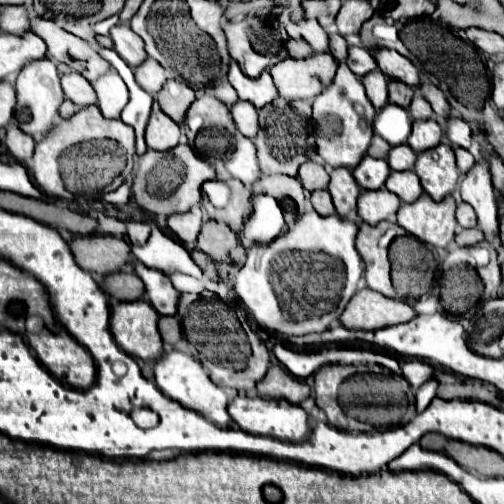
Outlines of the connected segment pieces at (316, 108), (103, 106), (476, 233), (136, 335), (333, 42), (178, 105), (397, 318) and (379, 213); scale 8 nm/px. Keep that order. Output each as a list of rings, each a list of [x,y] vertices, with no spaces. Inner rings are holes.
[[[341,63],[333,83],[313,101],[313,121],[317,135],[317,153],[331,167],[355,169],[361,157],[367,153],[367,147],[373,137],[373,117],[375,107],[371,105],[359,77]]]
[[[109,69],[105,75],[101,75],[97,81],[91,83],[91,87],[97,93],[97,105],[101,113],[109,119],[117,119],[121,115],[121,109],[127,105],[129,93],[115,69]]]
[[[459,229],[455,241],[457,241],[457,245],[461,245],[461,247],[477,245],[479,241],[483,241],[483,233],[481,233],[479,229]]]
[[[145,299],[121,301],[111,309],[111,333],[117,345],[131,357],[143,361],[157,359],[163,353],[157,319],[159,313]]]
[[[339,33],[329,35],[329,53],[337,61],[345,61],[345,57],[347,57],[347,41],[345,41],[343,35],[339,35]]]
[[[171,79],[171,81],[167,81],[167,83],[163,85],[163,89],[157,93],[157,101],[159,101],[161,109],[163,109],[173,121],[181,123],[183,117],[185,117],[185,113],[187,113],[187,109],[189,109],[189,105],[195,101],[195,91],[193,91],[189,85]]]
[[[369,287],[357,291],[341,315],[347,329],[381,329],[385,325],[399,325],[417,317],[417,311],[405,301],[385,297]]]
[[[387,189],[377,191],[361,191],[361,197],[357,199],[357,211],[361,221],[369,225],[377,225],[379,221],[391,217],[397,213],[401,205],[401,199]]]

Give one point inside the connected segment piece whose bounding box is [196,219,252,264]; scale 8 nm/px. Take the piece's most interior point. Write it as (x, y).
(216, 239)

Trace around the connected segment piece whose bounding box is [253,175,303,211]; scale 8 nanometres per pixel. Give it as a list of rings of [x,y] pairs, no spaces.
[[[263,175],[259,181],[253,183],[253,193],[271,195],[275,199],[291,197],[297,203],[299,211],[303,211],[303,185],[295,177],[287,177],[287,175]]]

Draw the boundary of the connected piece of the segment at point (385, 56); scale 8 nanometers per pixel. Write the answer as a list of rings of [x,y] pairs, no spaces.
[[[379,47],[379,49],[371,51],[371,53],[373,53],[375,61],[377,61],[377,67],[379,67],[385,75],[389,75],[389,77],[393,77],[393,79],[397,79],[397,81],[403,81],[403,83],[407,83],[407,85],[419,85],[421,79],[419,79],[417,67],[415,67],[407,57],[399,55],[397,51],[383,49],[383,47]]]

